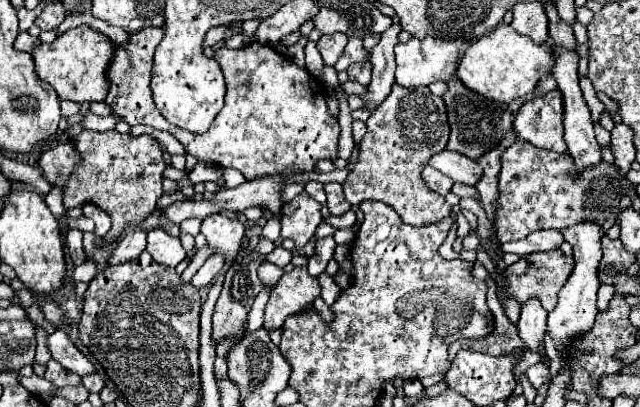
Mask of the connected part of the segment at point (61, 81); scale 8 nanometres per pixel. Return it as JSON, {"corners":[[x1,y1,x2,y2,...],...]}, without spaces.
{"corners":[[78,26,62,36,58,36,50,44,42,44,34,48,32,58,36,64,36,74,40,80,48,82,58,98,74,100,74,102,100,102,106,98,110,80,106,80,106,68,110,66,110,56,114,56,114,42,90,28,90,26]]}

